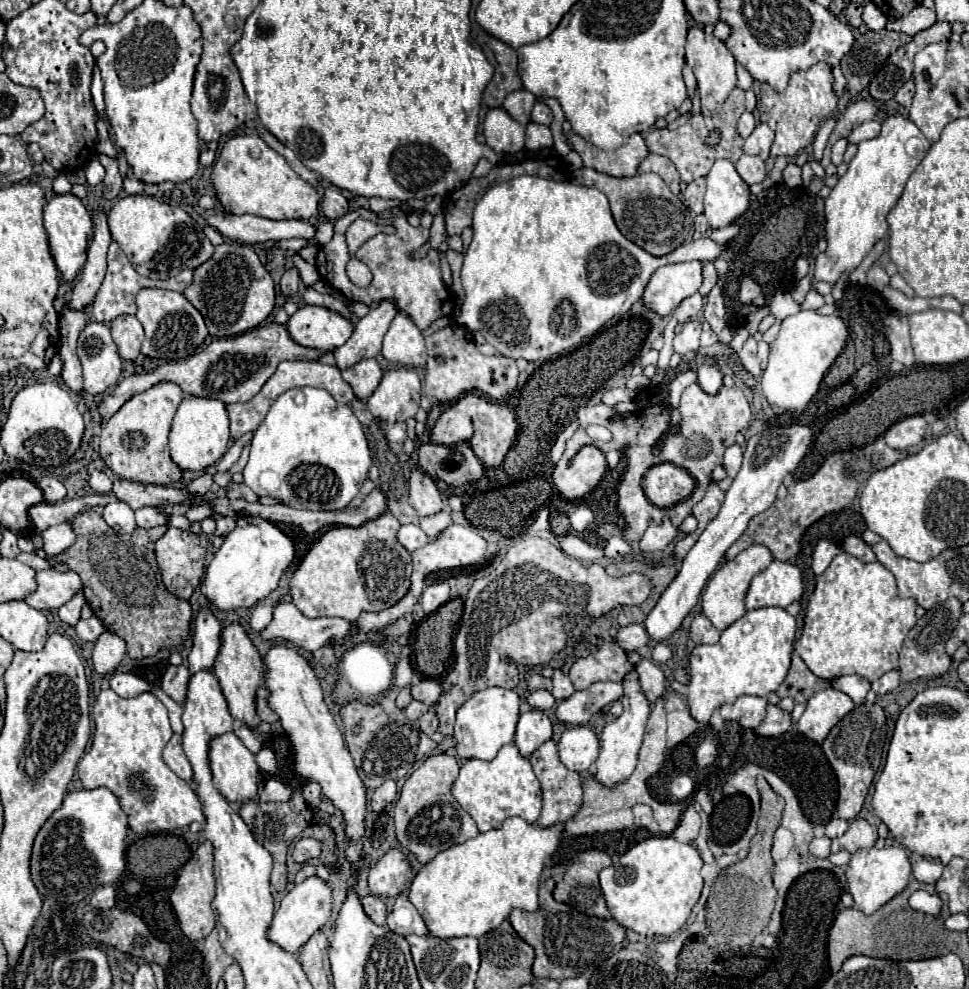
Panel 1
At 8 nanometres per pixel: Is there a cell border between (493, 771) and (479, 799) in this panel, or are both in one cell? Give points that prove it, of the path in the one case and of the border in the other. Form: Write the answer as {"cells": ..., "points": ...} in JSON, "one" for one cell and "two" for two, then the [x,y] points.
{"cells":"one","points":[[479,790]]}

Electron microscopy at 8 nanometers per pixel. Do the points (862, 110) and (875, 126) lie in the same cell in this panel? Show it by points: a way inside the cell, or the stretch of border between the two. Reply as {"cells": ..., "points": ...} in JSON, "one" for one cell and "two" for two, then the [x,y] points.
{"cells":"two","points":[[846,138],[851,134],[851,131],[853,131],[853,129],[857,125],[860,125],[865,121],[880,119]]}

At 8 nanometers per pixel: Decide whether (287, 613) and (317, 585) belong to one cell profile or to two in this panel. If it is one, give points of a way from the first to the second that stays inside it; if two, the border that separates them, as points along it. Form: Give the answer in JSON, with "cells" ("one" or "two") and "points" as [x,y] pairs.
{"cells":"two","points":[[292,602],[305,617],[340,617],[354,623]]}

